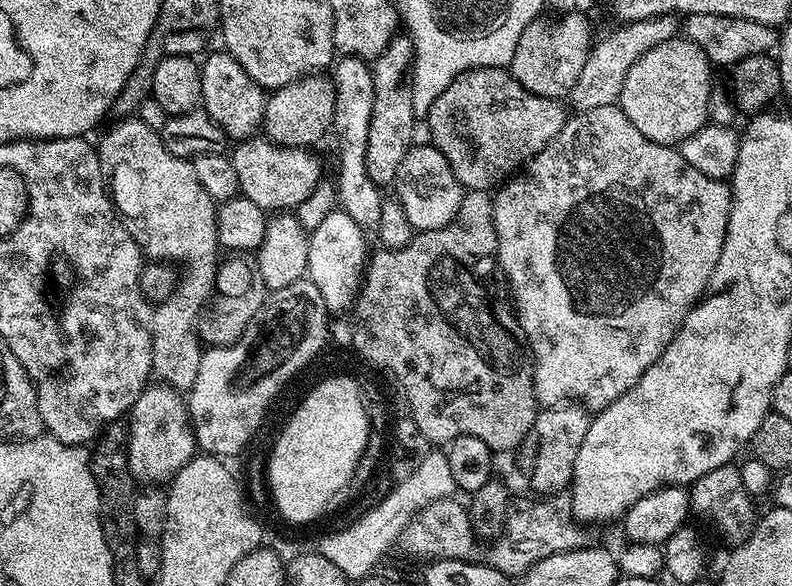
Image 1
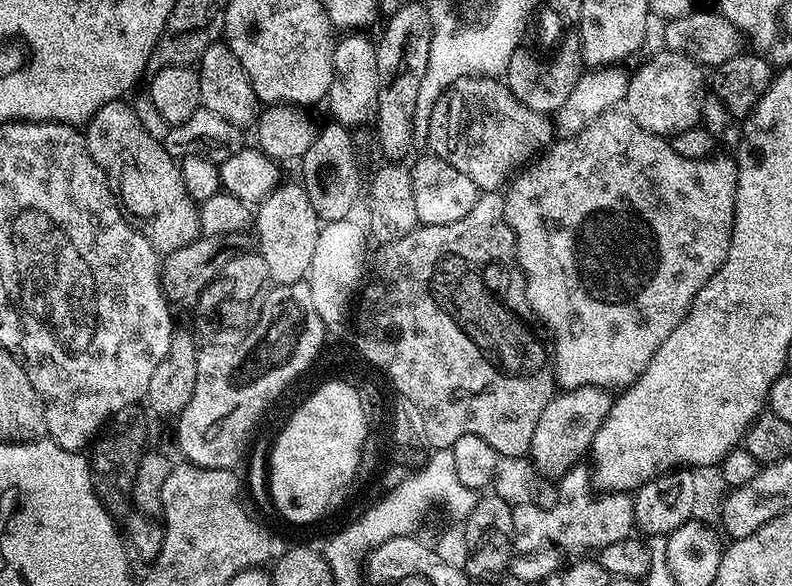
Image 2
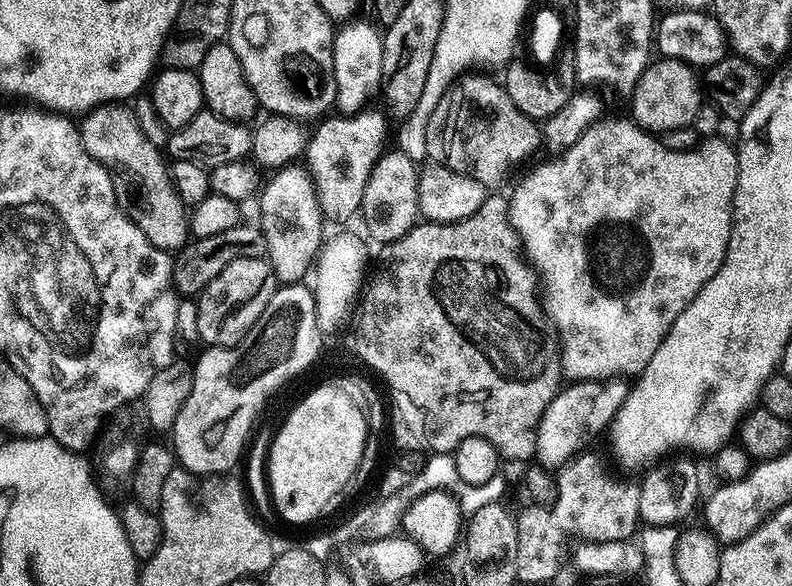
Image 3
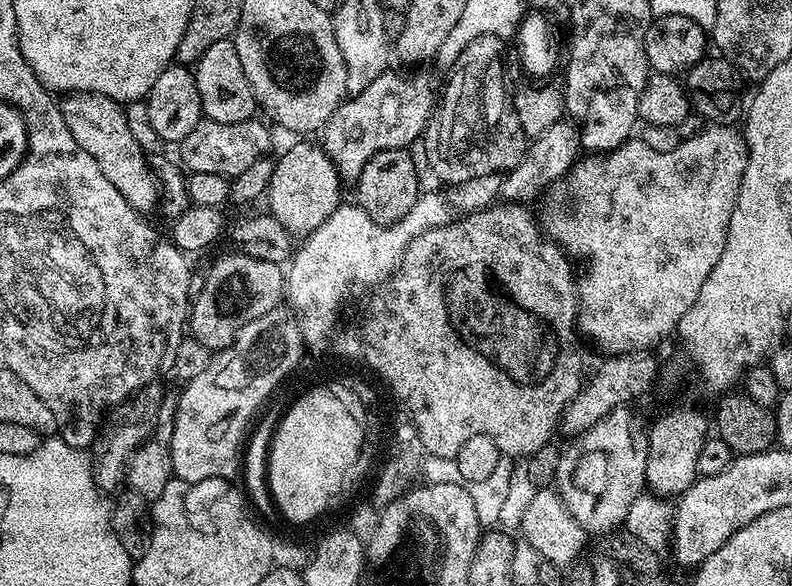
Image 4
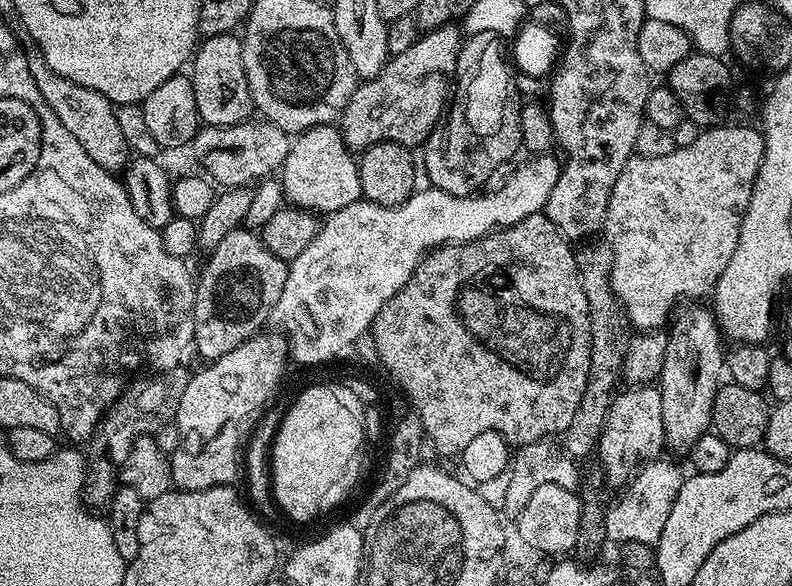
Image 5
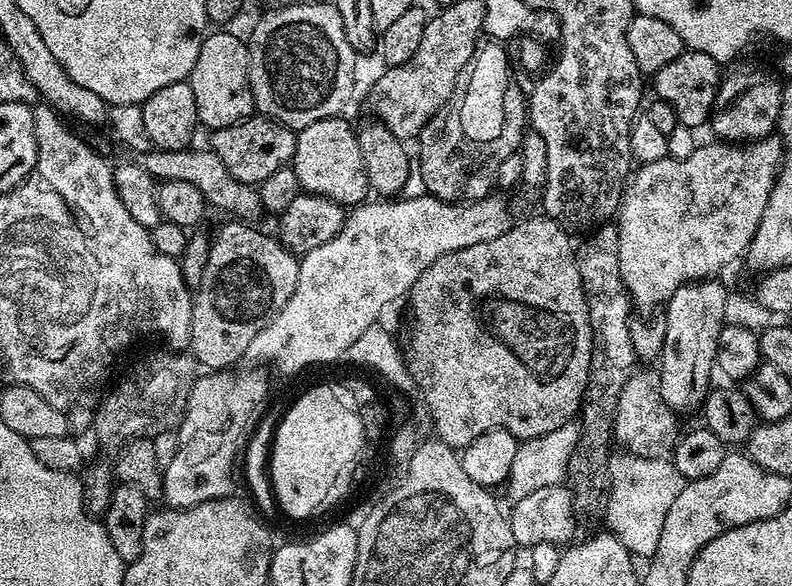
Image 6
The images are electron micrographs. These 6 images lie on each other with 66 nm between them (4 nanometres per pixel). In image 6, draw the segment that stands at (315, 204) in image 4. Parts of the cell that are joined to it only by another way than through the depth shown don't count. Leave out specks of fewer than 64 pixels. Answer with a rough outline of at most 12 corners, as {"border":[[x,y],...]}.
{"border":[[340,116],[296,132],[305,193],[369,199],[360,137]]}

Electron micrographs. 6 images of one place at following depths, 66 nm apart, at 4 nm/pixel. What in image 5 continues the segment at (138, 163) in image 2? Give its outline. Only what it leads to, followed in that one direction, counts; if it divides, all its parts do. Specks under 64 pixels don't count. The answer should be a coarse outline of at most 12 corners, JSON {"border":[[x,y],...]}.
{"border":[[39,51],[32,77],[58,122],[113,174],[129,163],[116,105],[54,74]]}

